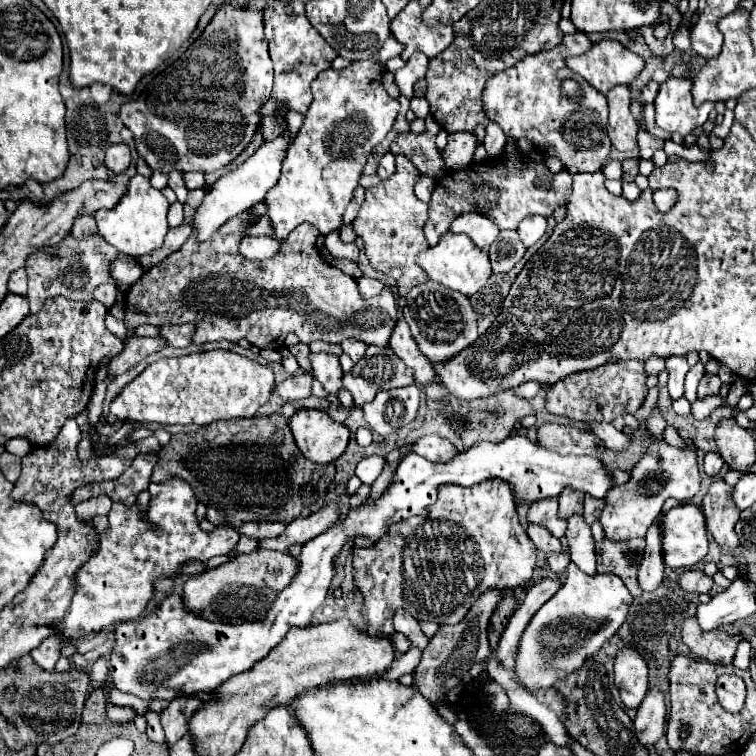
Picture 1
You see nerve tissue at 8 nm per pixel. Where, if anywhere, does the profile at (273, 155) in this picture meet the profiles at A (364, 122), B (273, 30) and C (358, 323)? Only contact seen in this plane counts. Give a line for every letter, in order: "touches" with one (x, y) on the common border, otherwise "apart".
A: touches (279, 172)
B: touches (280, 135)
C: touches (221, 226)

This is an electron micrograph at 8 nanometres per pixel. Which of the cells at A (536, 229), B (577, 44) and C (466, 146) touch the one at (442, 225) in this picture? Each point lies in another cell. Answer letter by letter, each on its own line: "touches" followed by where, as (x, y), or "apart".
A: touches (529, 216)
B: touches (568, 171)
C: touches (461, 168)

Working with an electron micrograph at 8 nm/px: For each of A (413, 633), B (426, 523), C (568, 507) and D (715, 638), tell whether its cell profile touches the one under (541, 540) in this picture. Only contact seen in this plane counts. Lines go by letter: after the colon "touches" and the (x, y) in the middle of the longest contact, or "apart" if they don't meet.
A: apart
B: touches (531, 540)
C: apart
D: apart

